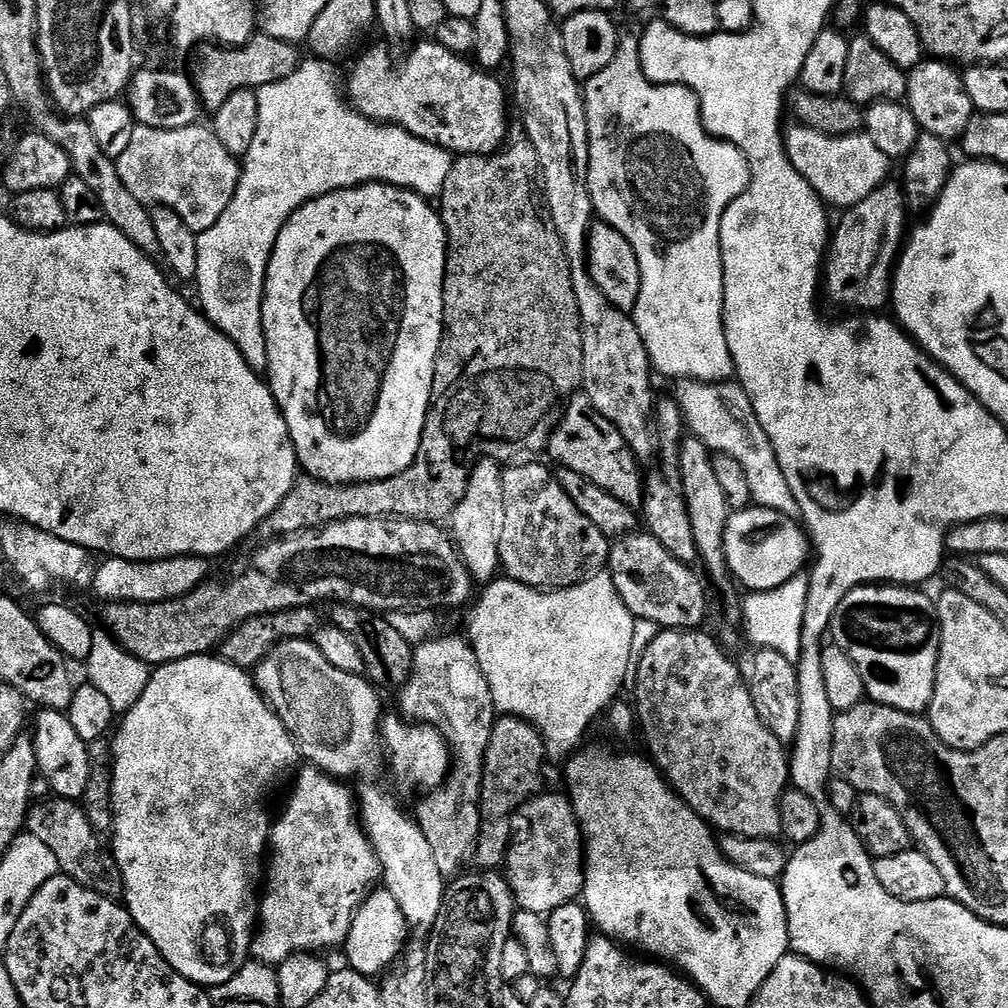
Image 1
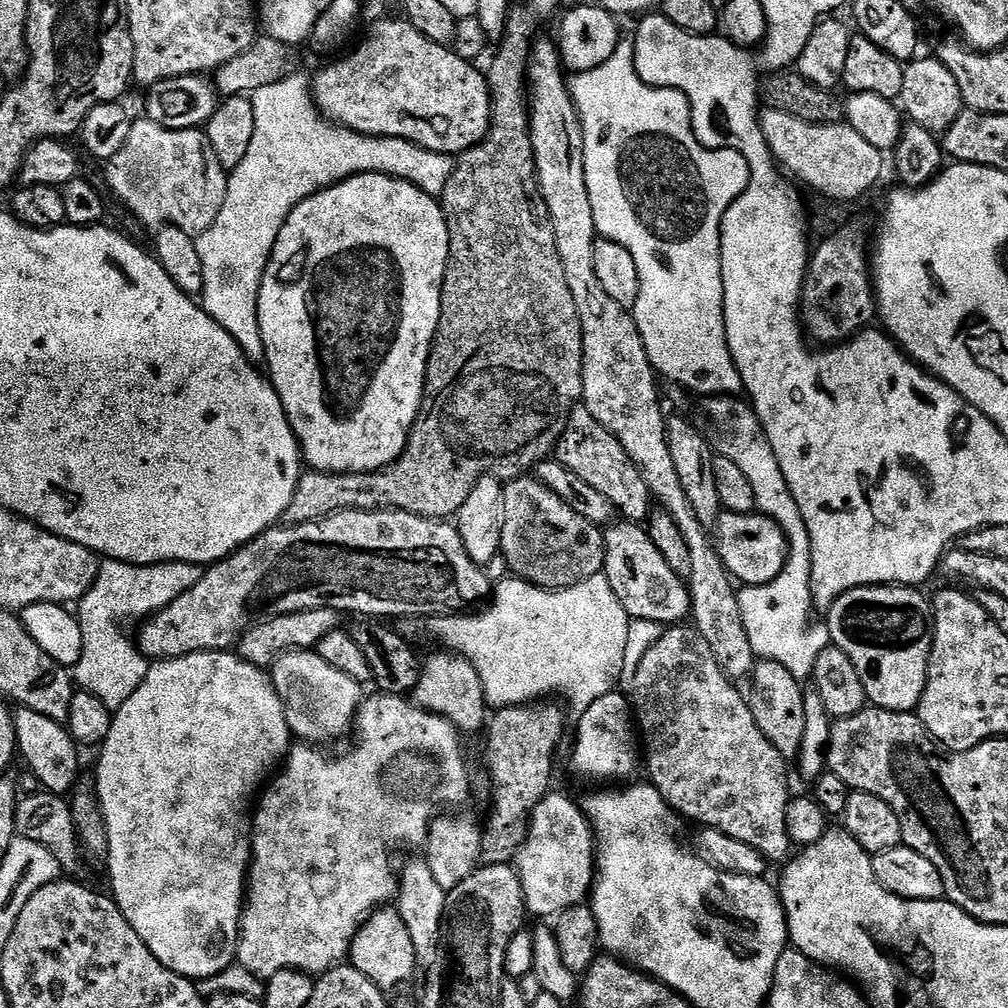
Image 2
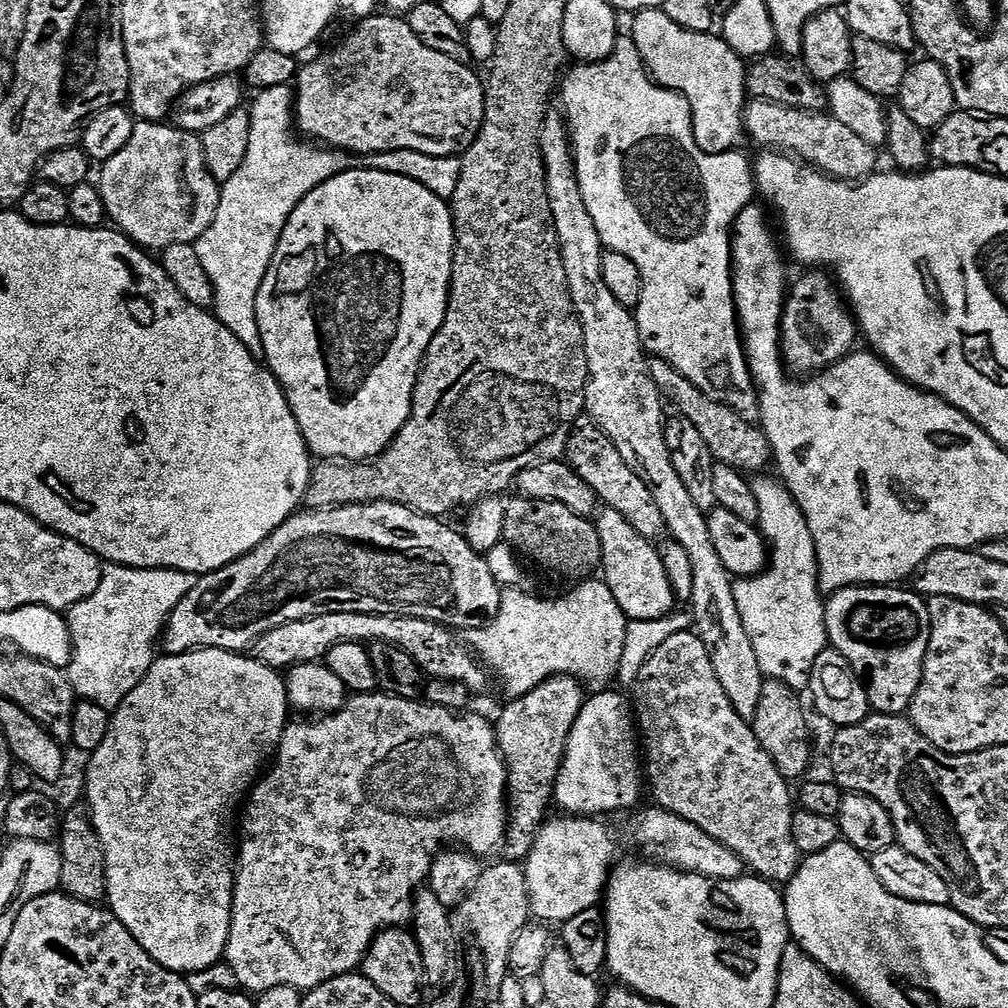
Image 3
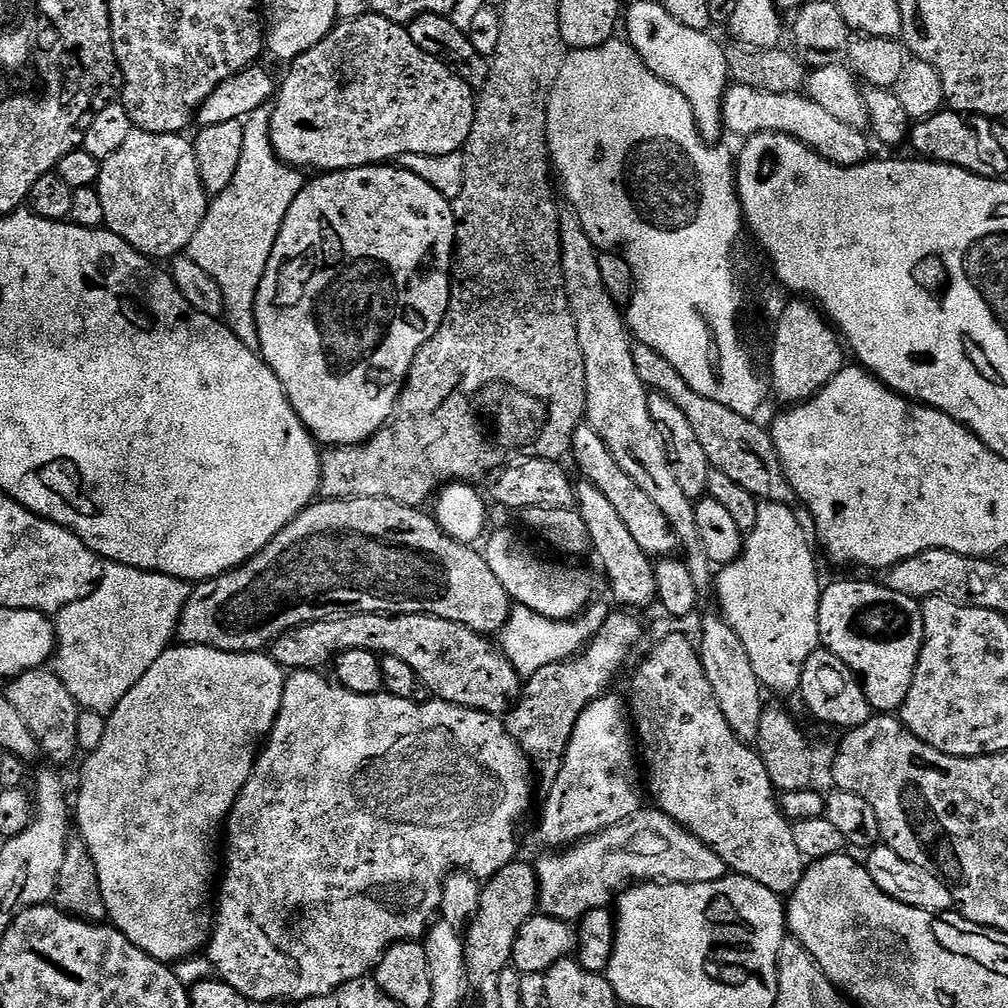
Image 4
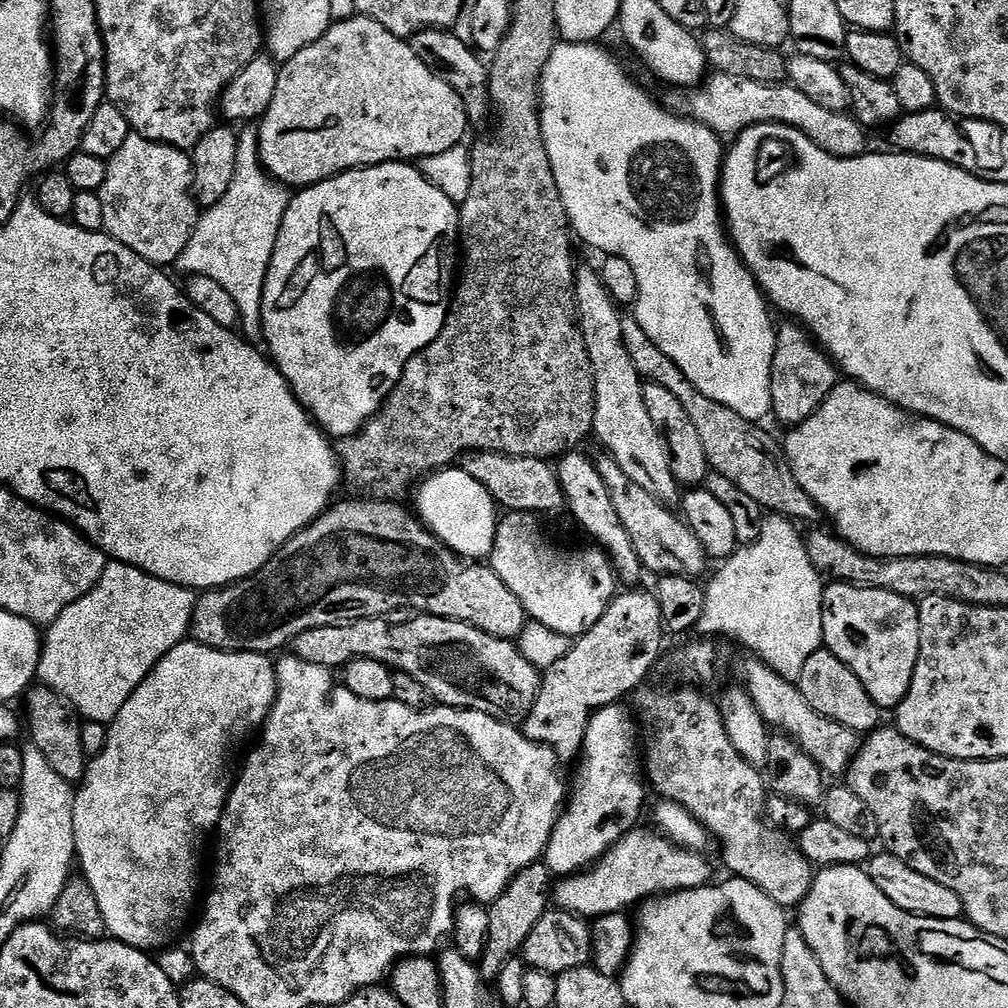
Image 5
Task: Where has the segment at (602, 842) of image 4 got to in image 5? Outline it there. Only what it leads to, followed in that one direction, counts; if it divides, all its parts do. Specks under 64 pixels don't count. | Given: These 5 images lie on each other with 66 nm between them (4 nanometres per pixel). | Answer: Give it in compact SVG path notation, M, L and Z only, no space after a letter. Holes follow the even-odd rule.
M637 826L591 868L574 876L563 877L555 885L554 904L557 909L572 912L575 916L595 918L623 912L631 909L631 904L639 905L654 896L706 888L714 880L706 857L673 844L659 831L647 832L644 826Z

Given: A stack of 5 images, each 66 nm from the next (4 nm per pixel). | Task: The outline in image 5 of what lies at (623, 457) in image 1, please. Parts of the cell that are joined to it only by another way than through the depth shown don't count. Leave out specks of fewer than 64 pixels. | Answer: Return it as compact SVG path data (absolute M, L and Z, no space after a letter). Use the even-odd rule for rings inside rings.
M601 456L601 460L595 461L596 469L602 474L602 482L610 494L610 502L614 502L614 510L618 510L618 518L622 518L622 526L626 526L626 534L630 534L630 542L634 542L634 550L638 550L638 558L645 569L649 573L656 572L657 577L700 578L704 571L707 573L710 558L683 519L677 513L675 516L669 505L656 500L654 494L646 494L642 486L630 482L622 466L618 466L618 462L611 456Z

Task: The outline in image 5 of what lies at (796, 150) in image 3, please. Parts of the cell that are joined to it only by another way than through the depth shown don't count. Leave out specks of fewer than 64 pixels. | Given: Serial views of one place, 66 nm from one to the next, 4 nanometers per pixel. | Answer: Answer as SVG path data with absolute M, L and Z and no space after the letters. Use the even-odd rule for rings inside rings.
M712 74L691 96L691 115L721 138L735 138L755 124L785 124L806 134L810 142L814 142L831 156L854 158L865 155L867 149L864 147L868 144L869 133L856 121L855 116L848 112L825 110L823 106L818 106L818 102L810 102L810 98L802 94L802 90L793 88L788 82L763 84L750 82L750 78Z

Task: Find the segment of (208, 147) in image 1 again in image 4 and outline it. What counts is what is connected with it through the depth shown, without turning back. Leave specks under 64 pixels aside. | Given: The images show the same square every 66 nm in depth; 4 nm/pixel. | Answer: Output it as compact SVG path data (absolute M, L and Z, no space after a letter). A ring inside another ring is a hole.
M133 130L122 150L118 150L118 154L110 154L110 158L101 163L100 178L94 187L102 198L104 228L116 233L130 247L153 262L168 262L183 253L194 234L198 234L198 226L202 226L208 214L210 197L204 190L198 170L196 146L184 134L154 134Z

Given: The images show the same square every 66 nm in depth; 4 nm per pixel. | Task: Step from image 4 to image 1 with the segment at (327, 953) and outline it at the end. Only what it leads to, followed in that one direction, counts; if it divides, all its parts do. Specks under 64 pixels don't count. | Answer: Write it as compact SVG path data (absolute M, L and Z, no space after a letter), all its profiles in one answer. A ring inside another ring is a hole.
M385 715L380 725L380 738L386 753L386 764L390 776L404 792L416 792L419 788L431 790L439 788L448 778L450 771L450 753L439 730L428 724L409 722L399 715ZM304 766L300 773L297 771L296 785L292 788L292 793L288 796L288 805L284 808L284 813L280 817L275 817L274 823L270 828L270 855L266 860L266 876L268 872L268 881L263 881L262 895L258 900L258 927L254 932L252 941L251 955L255 957L259 963L269 966L279 966L286 958L295 956L297 952L307 952L309 954L323 953L323 948L339 949L344 943L344 939L350 934L350 926L354 914L360 909L360 903L368 897L369 892L377 887L378 881L381 879L380 863L376 857L376 852L369 842L367 834L364 832L358 815L358 804L354 799L354 792L348 789L347 783L341 782L335 776L327 776L320 768Z

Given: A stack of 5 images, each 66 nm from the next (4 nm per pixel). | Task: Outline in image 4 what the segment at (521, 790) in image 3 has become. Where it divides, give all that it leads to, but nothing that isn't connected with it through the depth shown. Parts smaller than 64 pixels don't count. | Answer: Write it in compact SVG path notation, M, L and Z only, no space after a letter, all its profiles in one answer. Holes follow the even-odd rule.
M618 610L609 615L600 628L599 635L592 638L588 647L579 656L551 664L535 672L526 684L526 691L516 702L506 720L508 733L520 743L520 748L528 757L535 775L552 785L560 776L564 755L568 749L578 718L586 706L605 695L616 680L616 675L624 668L628 655L640 644L644 628L628 610Z

